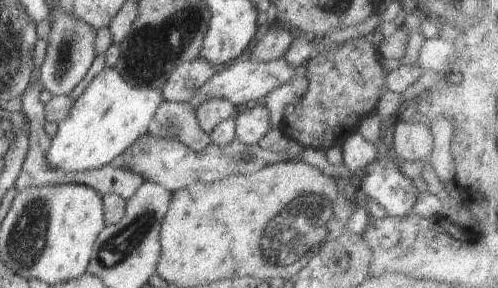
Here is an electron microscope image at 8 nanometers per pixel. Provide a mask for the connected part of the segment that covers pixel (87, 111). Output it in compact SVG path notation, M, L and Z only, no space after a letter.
M104 66L92 79L86 89L79 93L79 98L71 106L68 115L58 122L58 132L52 138L50 147L46 152L46 159L55 170L66 173L88 171L116 163L117 158L126 151L139 138L145 135L147 125L154 119L157 109L164 101L162 92L154 88L139 88L127 84L113 67Z

